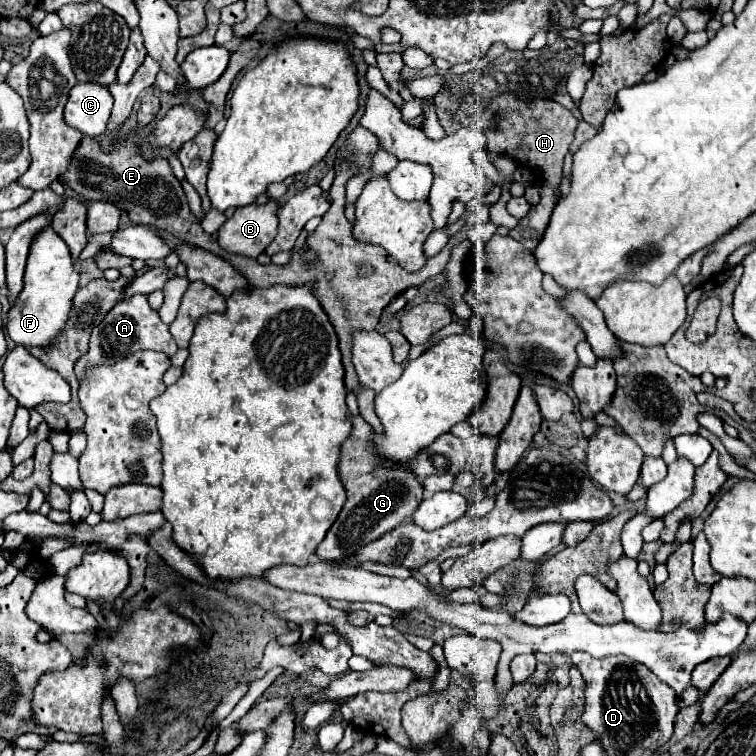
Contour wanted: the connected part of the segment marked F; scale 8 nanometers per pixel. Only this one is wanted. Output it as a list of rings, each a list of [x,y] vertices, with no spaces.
[[[43,229],[35,243],[31,245],[31,253],[25,269],[25,287],[15,299],[15,305],[7,311],[7,335],[15,345],[21,347],[51,347],[57,333],[61,333],[67,325],[67,317],[73,309],[73,297],[79,287],[79,273],[75,271],[73,257],[65,245],[65,241],[53,231]]]

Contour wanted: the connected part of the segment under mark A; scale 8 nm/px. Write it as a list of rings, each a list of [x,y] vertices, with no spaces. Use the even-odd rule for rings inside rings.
[[[133,295],[127,301],[115,305],[105,317],[103,321],[93,329],[91,333],[91,341],[89,341],[89,353],[85,353],[77,363],[75,363],[75,375],[77,381],[81,383],[87,375],[87,371],[93,365],[115,365],[131,355],[135,355],[135,351],[161,351],[167,357],[173,357],[177,351],[175,339],[169,333],[169,327],[161,321],[161,317],[157,315],[157,311],[153,311],[147,303],[145,295]]]

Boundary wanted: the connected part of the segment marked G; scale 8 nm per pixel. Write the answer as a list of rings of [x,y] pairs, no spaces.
[[[353,417],[351,437],[341,445],[339,477],[347,489],[347,503],[343,505],[337,521],[327,531],[323,545],[317,547],[317,555],[323,561],[339,561],[339,557],[353,555],[367,541],[379,539],[383,533],[395,529],[403,521],[411,519],[419,501],[423,501],[423,483],[417,475],[399,463],[391,463],[377,453],[373,443],[373,427],[363,417]]]

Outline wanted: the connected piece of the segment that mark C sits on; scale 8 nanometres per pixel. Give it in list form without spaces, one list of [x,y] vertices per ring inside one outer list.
[[[77,83],[65,105],[65,123],[79,129],[83,135],[99,137],[107,129],[113,97],[107,85]]]

